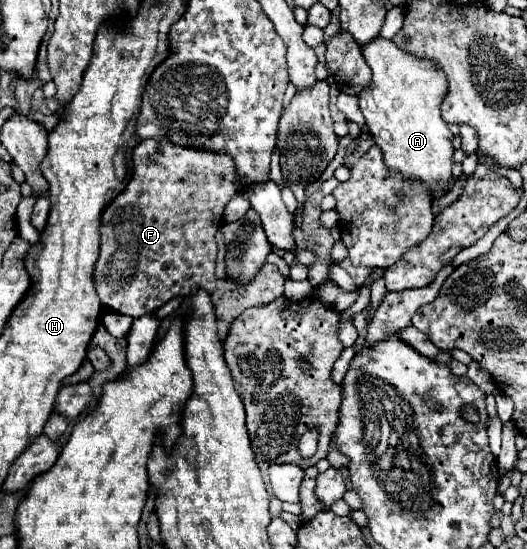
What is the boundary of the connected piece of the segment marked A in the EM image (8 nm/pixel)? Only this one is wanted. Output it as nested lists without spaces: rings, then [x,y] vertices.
[[[375,38],[367,46],[361,48],[363,56],[373,70],[373,82],[369,88],[365,88],[359,96],[361,112],[367,120],[367,128],[375,138],[375,144],[383,150],[383,162],[389,170],[399,172],[401,176],[409,178],[411,182],[421,182],[427,188],[427,194],[431,200],[435,200],[435,192],[439,188],[445,188],[453,182],[453,134],[447,128],[445,120],[441,118],[441,100],[447,92],[447,80],[445,74],[433,66],[433,62],[417,60],[415,56],[399,50],[391,40]]]

